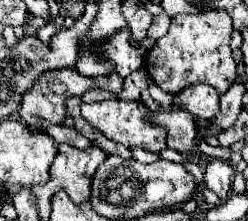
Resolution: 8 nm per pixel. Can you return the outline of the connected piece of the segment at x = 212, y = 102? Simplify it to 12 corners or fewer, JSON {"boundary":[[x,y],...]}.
{"boundary":[[196,84],[174,94],[172,106],[212,120],[220,96]]}

